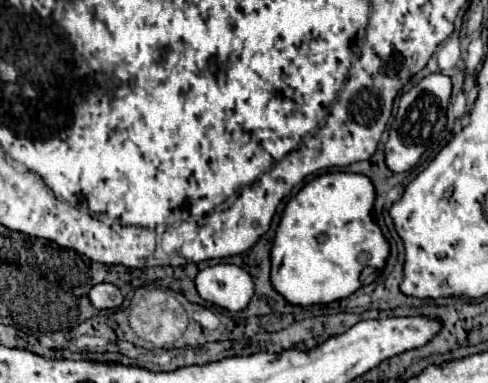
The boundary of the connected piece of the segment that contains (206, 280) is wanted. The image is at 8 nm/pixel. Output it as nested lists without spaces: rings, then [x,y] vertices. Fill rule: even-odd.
[[[216,264],[198,272],[198,294],[226,310],[244,310],[254,296],[254,280],[250,274],[234,264]]]

